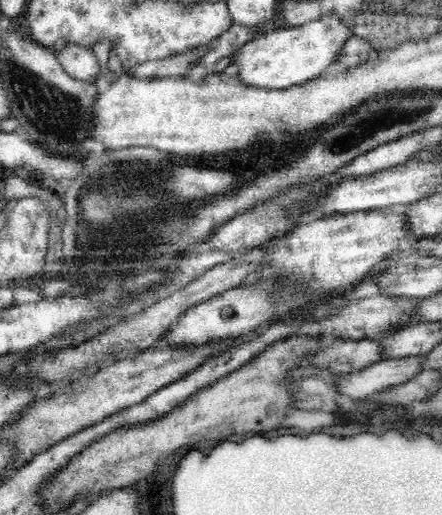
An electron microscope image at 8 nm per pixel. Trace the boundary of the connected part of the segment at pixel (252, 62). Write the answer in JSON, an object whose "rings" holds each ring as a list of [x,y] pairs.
{"rings":[[[325,16],[298,27],[272,29],[260,37],[246,42],[230,56],[229,64],[237,66],[238,77],[249,86],[259,88],[289,88],[331,67],[343,43],[350,36],[350,26],[336,16]]]}

